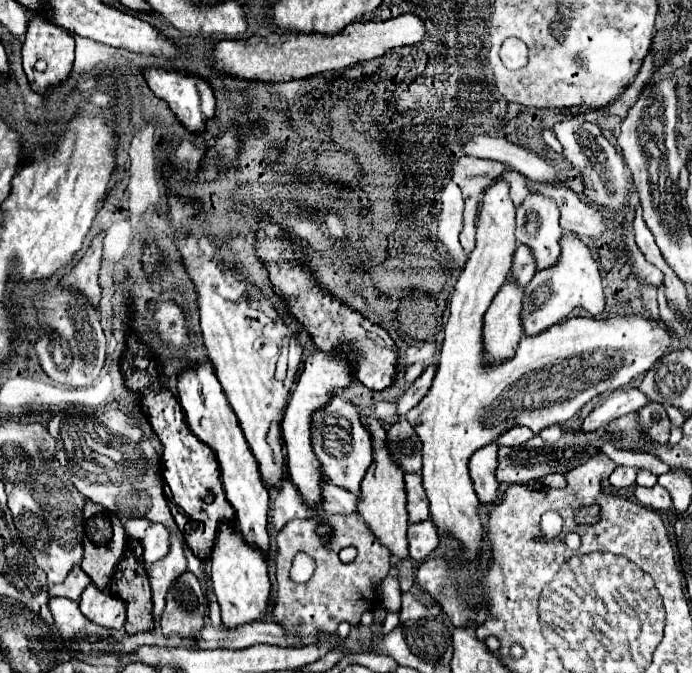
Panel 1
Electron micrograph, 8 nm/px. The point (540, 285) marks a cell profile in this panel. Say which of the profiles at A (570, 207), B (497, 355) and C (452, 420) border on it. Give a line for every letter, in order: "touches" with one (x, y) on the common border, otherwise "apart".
A: touches (575, 235)
B: touches (520, 313)
C: touches (545, 330)

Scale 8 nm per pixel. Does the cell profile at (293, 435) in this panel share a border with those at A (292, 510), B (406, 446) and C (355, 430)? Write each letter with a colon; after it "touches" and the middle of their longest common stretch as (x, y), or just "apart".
A: touches (300, 495)
B: apart
C: touches (311, 437)

